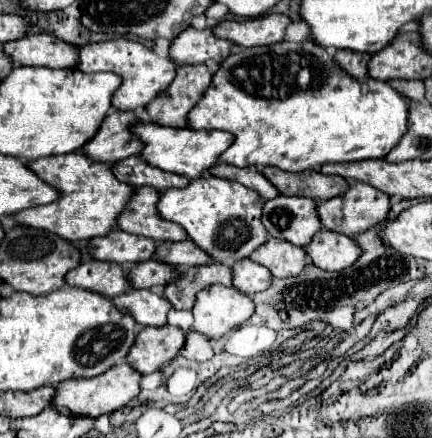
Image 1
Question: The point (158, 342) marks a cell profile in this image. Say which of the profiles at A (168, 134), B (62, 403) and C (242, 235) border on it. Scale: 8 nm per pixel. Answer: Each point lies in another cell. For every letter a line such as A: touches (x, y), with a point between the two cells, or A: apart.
A: apart
B: touches (135, 369)
C: apart

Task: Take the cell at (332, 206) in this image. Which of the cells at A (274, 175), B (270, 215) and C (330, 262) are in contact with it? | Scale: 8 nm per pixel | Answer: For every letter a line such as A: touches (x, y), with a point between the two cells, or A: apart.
A: touches (337, 195)
B: touches (319, 214)
C: touches (338, 232)

